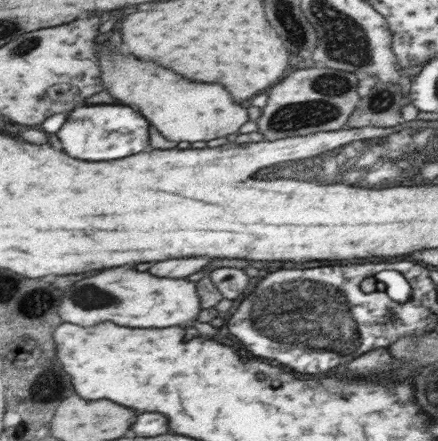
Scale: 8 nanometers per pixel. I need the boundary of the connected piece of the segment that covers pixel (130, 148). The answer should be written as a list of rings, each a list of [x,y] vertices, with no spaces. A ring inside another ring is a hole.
[[[125,104],[92,105],[92,107],[86,107],[86,115],[82,109],[80,113],[82,115],[74,111],[72,117],[58,131],[62,149],[68,155],[74,155],[74,159],[112,161],[112,159],[122,159],[122,157],[128,157],[140,151],[150,151],[148,121]]]

